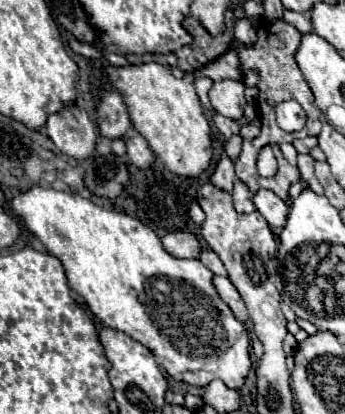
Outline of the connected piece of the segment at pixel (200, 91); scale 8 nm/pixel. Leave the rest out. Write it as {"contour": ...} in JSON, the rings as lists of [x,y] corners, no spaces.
{"contour":[[[197,76],[195,78],[195,88],[197,88],[197,96],[199,96],[199,100],[201,100],[201,104],[211,112],[213,108],[211,108],[211,102],[209,102],[209,98],[207,98],[207,92],[209,92],[209,88],[213,86],[213,82],[209,80],[209,78],[205,78],[205,76]]]}

